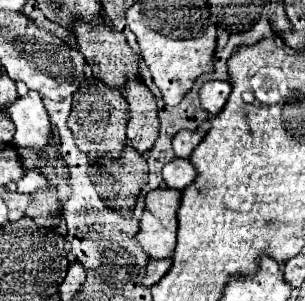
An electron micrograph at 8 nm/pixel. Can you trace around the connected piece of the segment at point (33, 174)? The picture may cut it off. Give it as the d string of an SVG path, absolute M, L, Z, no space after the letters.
M36 168L28 170L26 176L17 182L19 193L32 194L32 192L40 192L40 190L48 190L48 178Z

